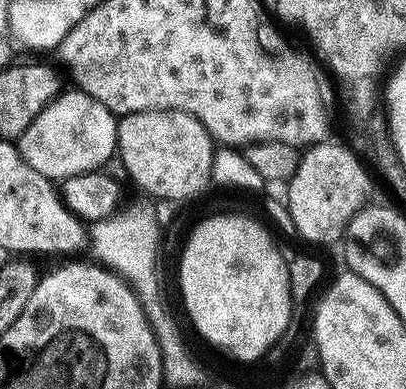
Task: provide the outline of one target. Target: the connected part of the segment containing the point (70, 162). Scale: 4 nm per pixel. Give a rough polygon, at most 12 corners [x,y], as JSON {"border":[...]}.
{"border":[[60,92],[17,139],[52,179],[102,170],[116,114]]}

